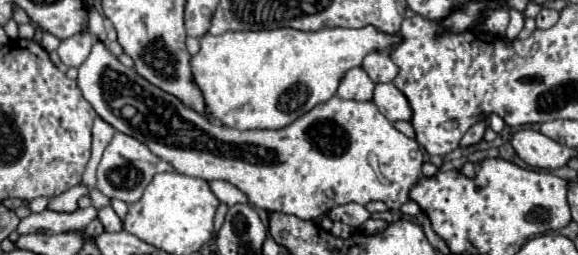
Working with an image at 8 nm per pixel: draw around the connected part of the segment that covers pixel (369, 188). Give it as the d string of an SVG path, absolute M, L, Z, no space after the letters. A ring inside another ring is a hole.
M99 41L79 67L77 83L101 119L125 135L137 137L157 157L169 161L177 173L205 181L229 181L249 197L253 207L265 211L279 211L305 221L345 203L383 201L389 211L399 211L409 201L411 185L423 177L419 143L397 131L371 101L331 97L283 129L227 129L121 65ZM369 159L377 159L377 167L371 167Z

